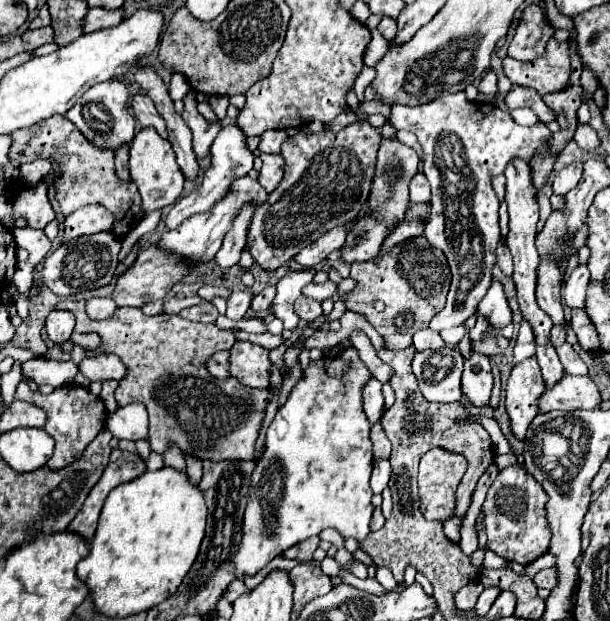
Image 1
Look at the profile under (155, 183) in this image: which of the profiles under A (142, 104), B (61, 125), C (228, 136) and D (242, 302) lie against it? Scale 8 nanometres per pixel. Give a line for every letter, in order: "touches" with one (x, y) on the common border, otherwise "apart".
A: touches (156, 131)
B: touches (137, 190)
C: touches (176, 202)
D: apart

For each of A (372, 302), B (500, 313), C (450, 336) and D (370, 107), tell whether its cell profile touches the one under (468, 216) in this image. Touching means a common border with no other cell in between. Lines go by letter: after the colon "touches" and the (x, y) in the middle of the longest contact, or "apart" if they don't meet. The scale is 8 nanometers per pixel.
A: touches (450, 275)
B: touches (483, 295)
C: touches (452, 327)
D: touches (390, 113)

